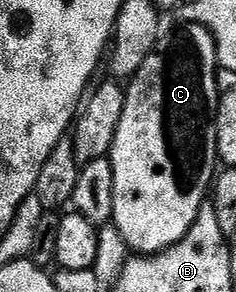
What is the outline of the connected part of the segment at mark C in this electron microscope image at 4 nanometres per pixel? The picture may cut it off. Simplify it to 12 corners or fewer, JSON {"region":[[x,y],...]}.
{"region":[[159,36],[110,148],[127,250],[188,235],[220,165],[216,43]]}

